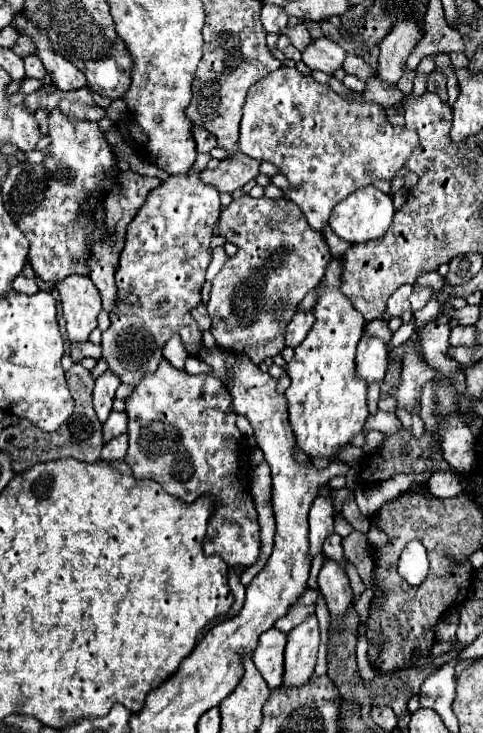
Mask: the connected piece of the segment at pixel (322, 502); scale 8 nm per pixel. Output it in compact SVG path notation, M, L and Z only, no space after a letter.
M320 494L310 506L310 556L322 552L324 540L334 532L334 508L326 494Z

